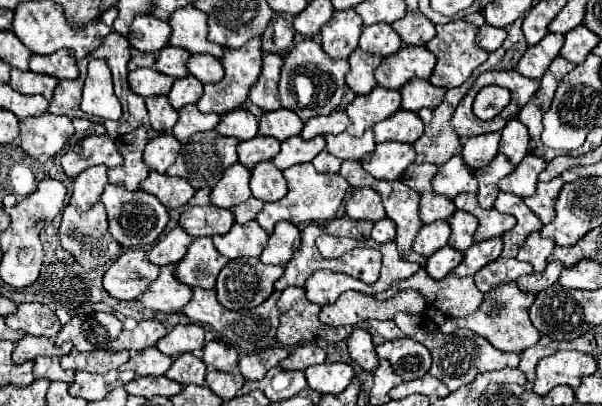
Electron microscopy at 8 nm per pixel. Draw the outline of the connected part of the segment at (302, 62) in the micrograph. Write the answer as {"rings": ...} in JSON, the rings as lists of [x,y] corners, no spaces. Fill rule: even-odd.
{"rings":[[[303,40],[297,46],[291,48],[291,52],[285,56],[285,64],[281,68],[281,80],[279,80],[279,100],[281,106],[287,110],[293,110],[303,122],[307,122],[309,118],[321,116],[321,114],[331,114],[333,110],[337,110],[337,106],[341,104],[341,98],[345,94],[345,76],[349,72],[349,62],[347,60],[331,60],[319,42],[315,40]],[[297,74],[305,74],[313,80],[313,84],[317,86],[315,92],[315,100],[311,100],[309,106],[301,106],[297,102],[297,94],[295,94],[295,84],[293,78]]]}

